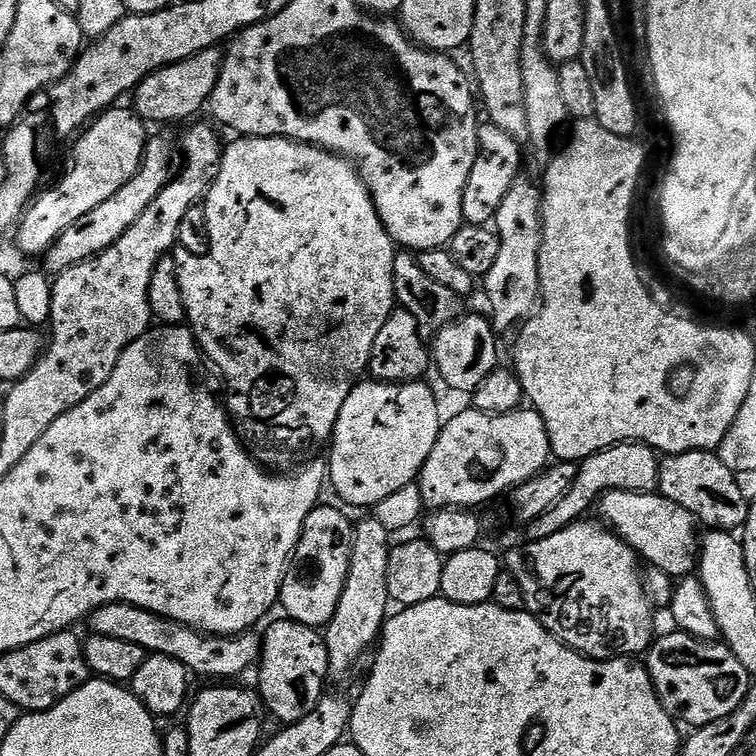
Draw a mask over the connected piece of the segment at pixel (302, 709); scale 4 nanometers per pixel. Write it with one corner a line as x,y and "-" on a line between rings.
279,619
262,632
258,695
267,715
272,715
274,719
281,720
281,725
287,726
306,718
306,714
318,706
326,691
324,679
330,676
328,641
317,629
299,624
297,620

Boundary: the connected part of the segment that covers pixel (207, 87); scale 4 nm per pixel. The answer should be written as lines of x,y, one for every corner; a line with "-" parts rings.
219,47
207,48
177,64
152,72
134,89
134,111
141,120
156,124
172,124
175,120
191,121
200,107
212,99
212,91
220,77
222,52

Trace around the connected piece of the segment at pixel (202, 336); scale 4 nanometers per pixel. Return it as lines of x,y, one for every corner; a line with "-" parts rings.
240,136
229,148
227,145
211,177
203,204
204,224
208,227
208,240
212,243
208,253
205,256
195,256
188,252
185,256
175,257
187,327
200,345
201,353
207,359
209,356
224,375
224,384
228,387
226,411
237,436
253,453
259,454
261,465
280,464
284,460
288,467
285,469
295,469
305,459
304,452
314,451
316,444
323,440
324,443
331,441
332,431
346,398
365,375
374,338
378,338
382,322
386,322
394,307
392,263
398,251
397,245
388,237
372,195
351,160
346,160
335,152
328,152
325,148
303,144
300,140
287,140
284,136

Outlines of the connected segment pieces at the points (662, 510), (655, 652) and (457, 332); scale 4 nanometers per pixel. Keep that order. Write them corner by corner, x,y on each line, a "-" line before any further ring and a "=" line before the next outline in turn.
605,492
598,501
599,519
626,541
641,561
649,560
657,573
668,578
687,576
698,564
698,521
678,502
656,492
=
679,630
671,631
660,637
651,646
647,658
644,658
644,665
663,708
670,713
674,720
682,724
684,722
690,728
709,725
710,722
717,721
718,718
728,717
744,701
752,683
751,673
748,673
738,658
734,657
727,644
696,639
=
461,314
456,319
444,325
439,332
435,333
430,344
430,360
434,365
434,372
444,379
448,388
456,392
471,394
486,380
488,375
498,367
496,360
496,339
498,333
492,327
491,319
487,315
467,316

